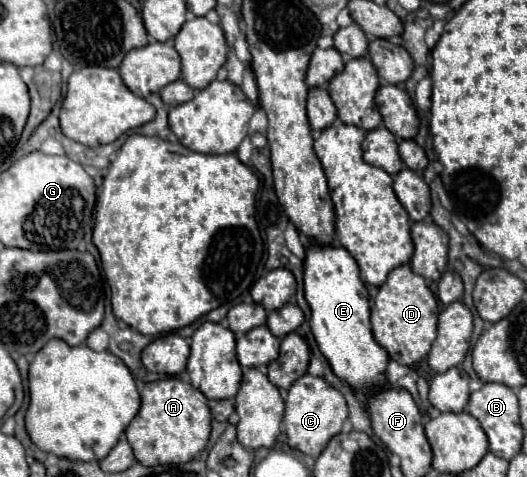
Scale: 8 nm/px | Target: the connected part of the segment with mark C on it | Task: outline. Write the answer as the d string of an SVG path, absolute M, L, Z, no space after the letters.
M305 373L289 387L289 395L285 399L285 417L283 417L285 433L289 437L289 447L299 449L301 453L317 459L319 453L329 443L329 439L341 431L345 419L347 419L345 397L335 387L331 387L323 377L313 377Z

